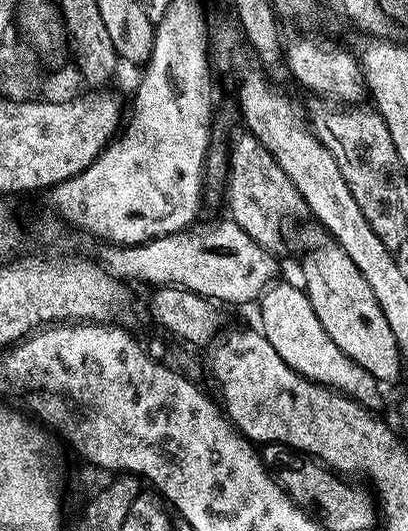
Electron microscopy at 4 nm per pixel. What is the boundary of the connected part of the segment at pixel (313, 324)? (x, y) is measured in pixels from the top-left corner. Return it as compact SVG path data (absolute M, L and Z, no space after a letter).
M288 281L278 282L269 284L258 299L260 332L274 347L274 351L300 376L320 385L335 387L339 392L361 402L371 402L372 393L380 388L376 377L346 356L330 339L330 335L326 334L326 329L322 327L307 293L301 286L297 284L295 286Z

